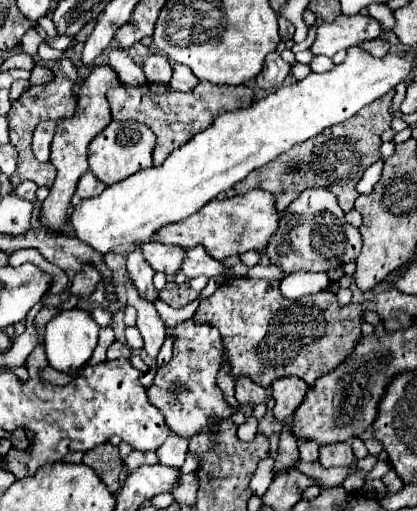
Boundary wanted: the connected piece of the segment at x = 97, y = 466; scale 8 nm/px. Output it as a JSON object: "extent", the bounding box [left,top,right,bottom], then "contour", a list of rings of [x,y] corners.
{"extent":[83,442,123,494],"contour":[[[103,442],[83,454],[83,464],[95,470],[95,474],[105,482],[111,494],[117,494],[119,474],[123,468],[123,460],[119,458],[119,448],[111,446],[109,442]]]}

